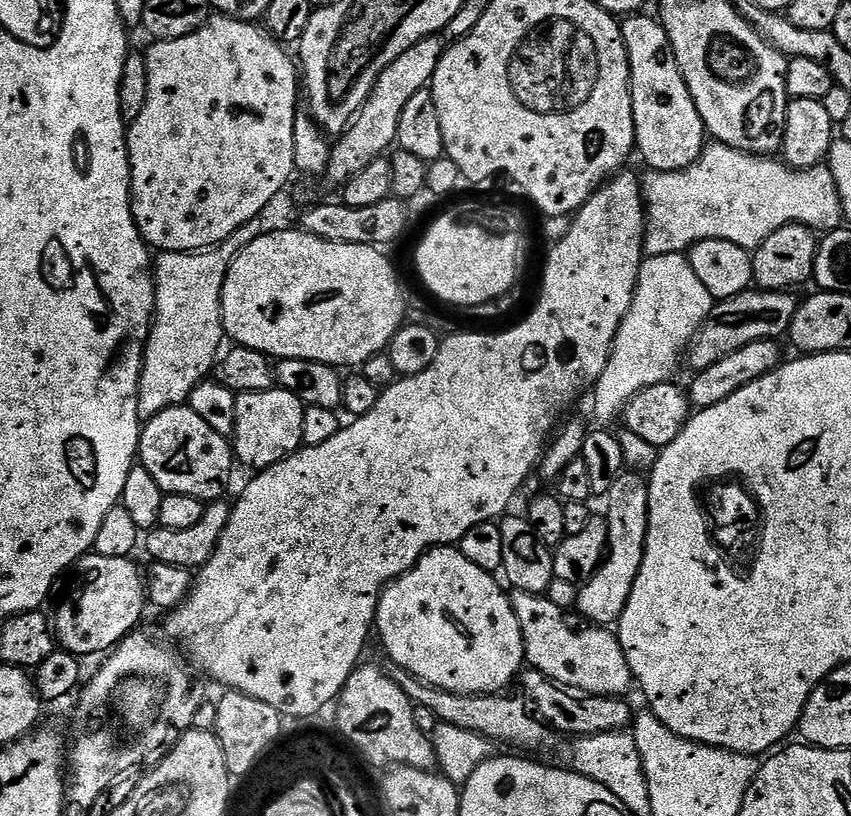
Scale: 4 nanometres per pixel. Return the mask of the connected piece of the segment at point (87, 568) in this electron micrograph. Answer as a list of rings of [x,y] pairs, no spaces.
[[[95,554],[81,556],[76,561],[76,577],[61,594],[56,616],[54,612],[56,643],[63,651],[81,658],[95,652],[107,654],[139,625],[136,623],[146,607],[146,584],[134,561],[127,556],[106,558]]]

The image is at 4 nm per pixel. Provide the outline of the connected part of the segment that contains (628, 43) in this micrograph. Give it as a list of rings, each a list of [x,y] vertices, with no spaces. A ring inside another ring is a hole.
[[[629,15],[623,21],[624,45],[632,71],[632,113],[636,127],[635,151],[654,172],[677,172],[704,155],[706,133],[698,106],[674,58],[674,46],[655,15]]]

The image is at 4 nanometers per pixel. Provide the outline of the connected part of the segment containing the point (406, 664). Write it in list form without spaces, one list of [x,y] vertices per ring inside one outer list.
[[[441,546],[425,552],[411,570],[403,572],[384,589],[376,608],[375,627],[393,660],[391,663],[405,668],[432,688],[459,696],[488,696],[491,692],[505,691],[507,684],[521,675],[526,657],[522,630],[509,593],[500,589],[501,581],[496,579],[493,573],[482,570],[482,566],[474,566],[470,558],[461,554],[459,547]]]

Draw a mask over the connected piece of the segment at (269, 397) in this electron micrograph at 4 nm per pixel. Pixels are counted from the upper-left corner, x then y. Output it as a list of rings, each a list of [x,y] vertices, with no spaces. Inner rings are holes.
[[[274,386],[261,392],[242,392],[236,397],[234,456],[251,470],[263,470],[282,462],[304,444],[304,401],[290,390]]]

